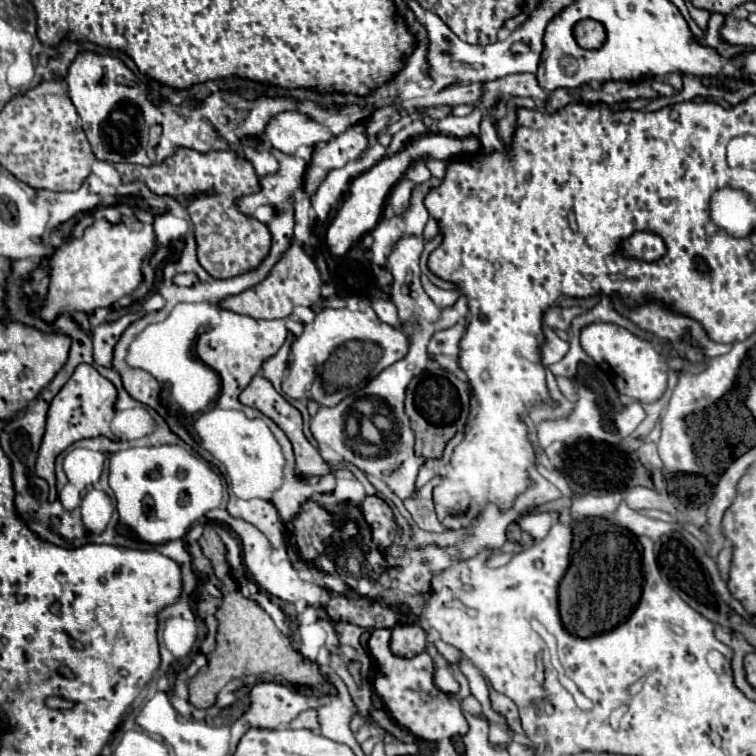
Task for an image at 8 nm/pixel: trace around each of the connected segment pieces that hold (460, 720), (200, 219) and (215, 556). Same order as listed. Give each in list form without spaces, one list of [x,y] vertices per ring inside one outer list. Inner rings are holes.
[[[374,630],[368,640],[368,654],[374,662],[374,692],[382,698],[388,714],[394,722],[406,728],[416,738],[440,744],[450,744],[454,734],[464,736],[468,722],[462,714],[460,702],[452,694],[446,694],[434,683],[434,662],[422,652],[414,658],[398,658],[390,652],[390,630]]]
[[[178,148],[172,158],[158,166],[130,166],[116,164],[116,170],[122,174],[122,182],[144,182],[158,196],[186,196],[188,214],[194,222],[194,234],[198,244],[198,262],[214,278],[232,278],[238,276],[262,262],[270,250],[270,232],[266,224],[256,218],[244,216],[236,210],[234,200],[242,194],[254,194],[258,190],[258,176],[252,164],[244,158],[238,158],[234,152],[210,152],[198,154],[194,150]]]
[[[212,524],[204,526],[204,532],[198,540],[202,554],[212,562],[216,578],[222,582],[222,606],[216,610],[218,620],[218,634],[216,634],[216,648],[208,654],[208,664],[198,670],[198,674],[190,680],[190,696],[188,702],[196,708],[210,708],[216,700],[220,688],[224,688],[232,678],[240,678],[244,674],[280,674],[290,684],[302,686],[320,686],[324,678],[318,672],[318,666],[304,656],[300,656],[290,640],[274,626],[272,618],[254,602],[240,596],[236,582],[230,576],[230,568],[226,564],[226,548],[218,538]]]

